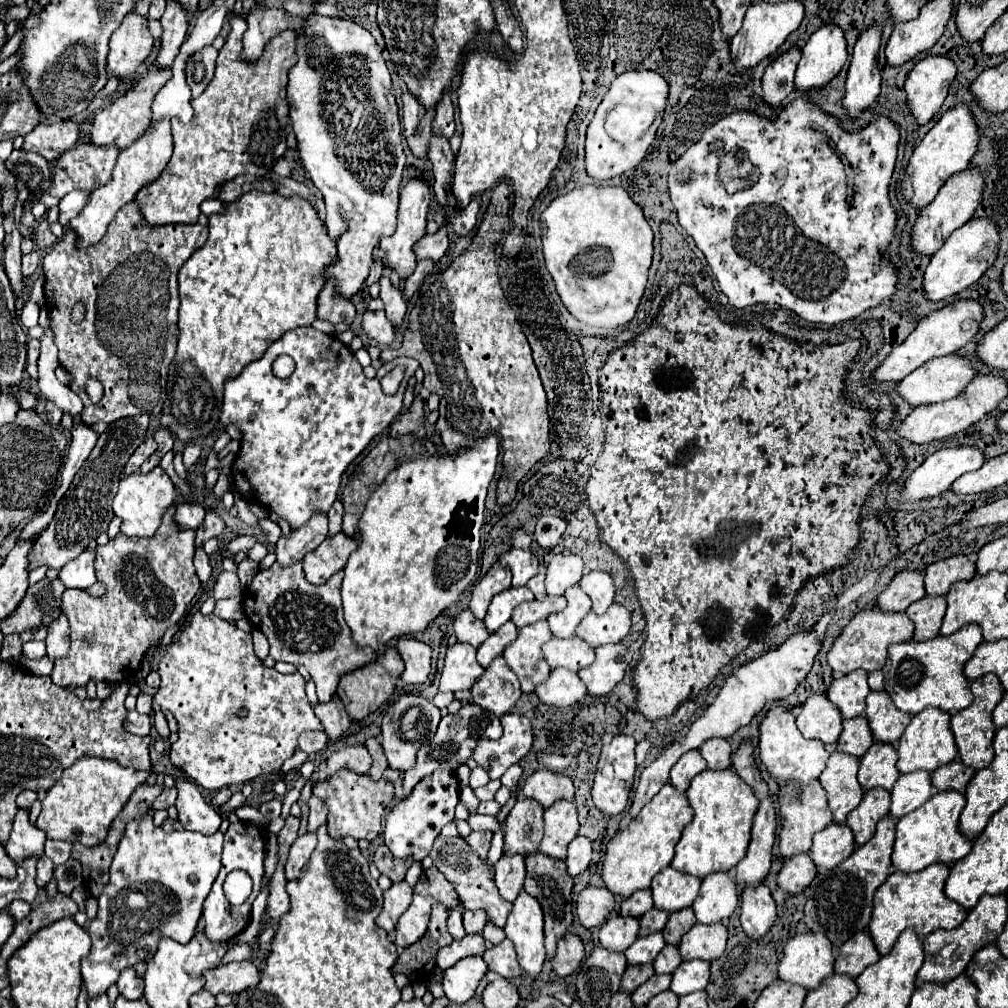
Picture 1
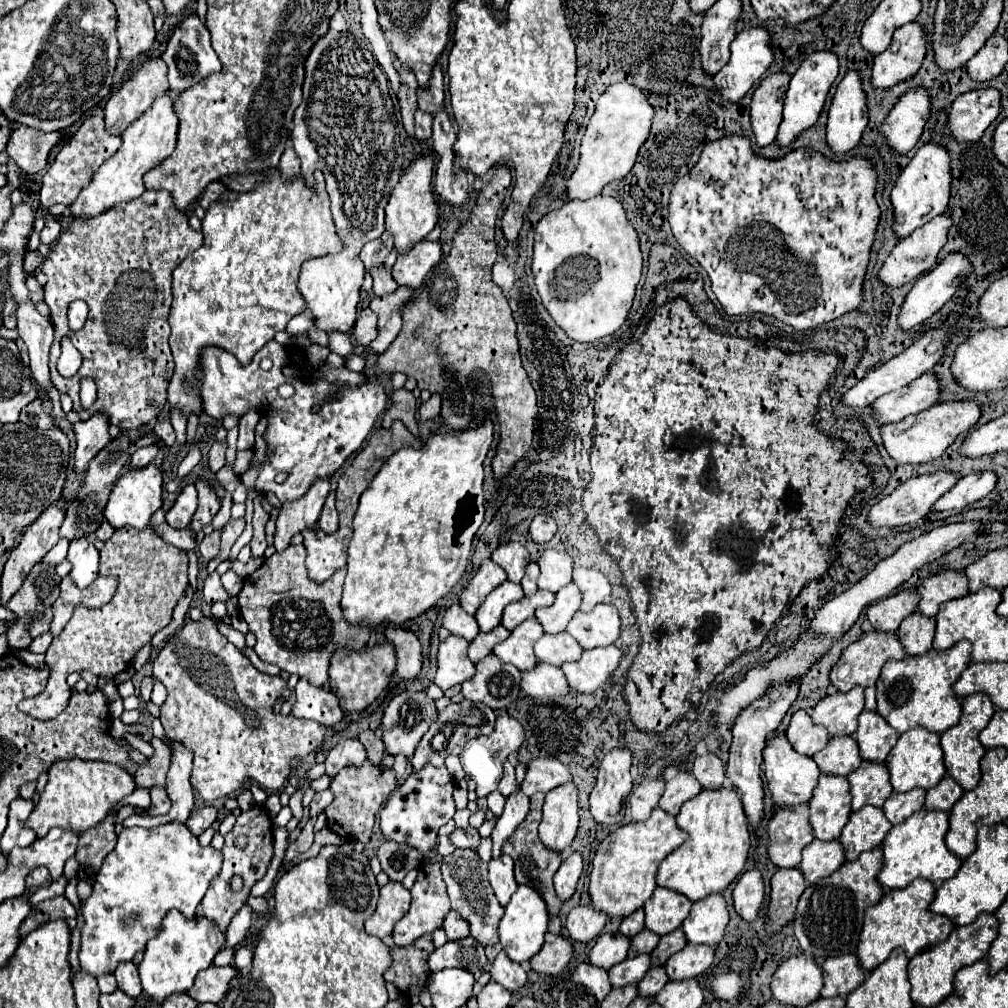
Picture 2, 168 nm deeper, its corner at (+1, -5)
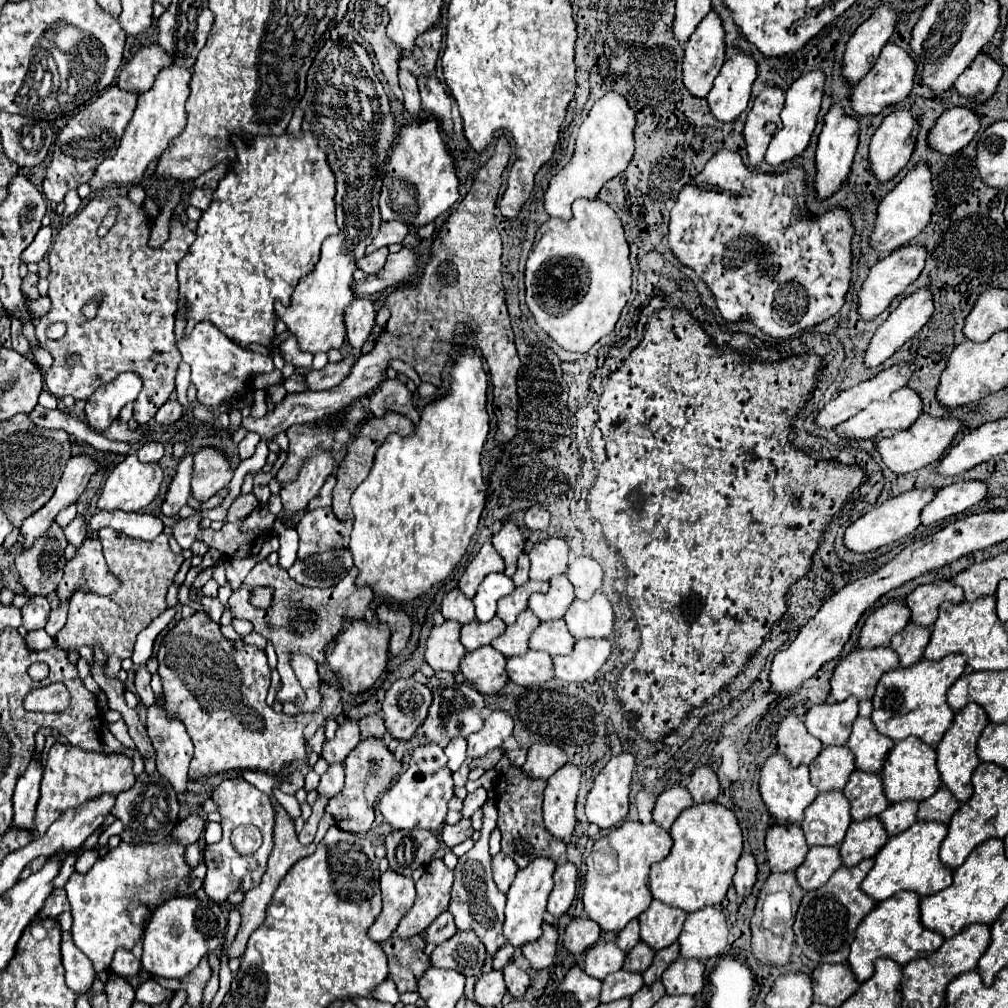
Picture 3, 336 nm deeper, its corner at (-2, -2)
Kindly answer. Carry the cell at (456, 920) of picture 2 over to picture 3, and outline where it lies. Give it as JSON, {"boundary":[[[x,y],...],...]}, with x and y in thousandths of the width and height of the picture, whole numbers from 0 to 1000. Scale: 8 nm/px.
{"boundary":[[[438,906],[426,920],[424,920],[424,924],[422,924],[422,934],[424,936],[432,936],[432,938],[436,938],[436,936],[439,936],[443,930],[447,930],[447,928],[451,928],[453,926],[453,922],[449,920],[451,916],[449,916],[449,912],[447,912],[447,906]]]}

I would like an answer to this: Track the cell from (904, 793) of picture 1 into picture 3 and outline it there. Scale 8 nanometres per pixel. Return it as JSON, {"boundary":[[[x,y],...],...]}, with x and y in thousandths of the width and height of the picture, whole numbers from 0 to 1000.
{"boundary":[[[884,797],[880,801],[880,805],[876,805],[872,809],[872,814],[876,816],[878,824],[882,830],[886,828],[892,828],[894,824],[902,822],[908,814],[910,814],[910,801],[912,797]]]}

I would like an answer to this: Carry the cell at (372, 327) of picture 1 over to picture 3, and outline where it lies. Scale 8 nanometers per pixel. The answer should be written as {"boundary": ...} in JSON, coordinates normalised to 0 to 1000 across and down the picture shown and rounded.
{"boundary":[[[352,297],[344,309],[340,311],[342,326],[344,326],[344,336],[350,344],[358,344],[362,336],[368,332],[368,326],[372,324],[372,305],[366,297]]]}

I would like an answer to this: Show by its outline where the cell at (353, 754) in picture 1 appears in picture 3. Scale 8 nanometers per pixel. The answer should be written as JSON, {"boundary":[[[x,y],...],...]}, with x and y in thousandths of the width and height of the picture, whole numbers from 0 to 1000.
{"boundary":[[[342,715],[334,721],[332,731],[320,737],[318,751],[324,753],[324,757],[340,757],[342,751],[346,749],[346,745],[352,743],[356,733],[358,733],[358,729],[356,729],[354,717],[352,715]]]}

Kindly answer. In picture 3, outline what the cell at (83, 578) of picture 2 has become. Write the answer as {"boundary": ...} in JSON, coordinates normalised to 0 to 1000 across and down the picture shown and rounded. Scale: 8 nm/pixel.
{"boundary":[[[76,511],[76,513],[64,523],[64,531],[66,531],[66,537],[68,537],[68,539],[72,539],[74,543],[80,543],[82,535],[86,533],[84,513],[82,513],[82,511]]]}

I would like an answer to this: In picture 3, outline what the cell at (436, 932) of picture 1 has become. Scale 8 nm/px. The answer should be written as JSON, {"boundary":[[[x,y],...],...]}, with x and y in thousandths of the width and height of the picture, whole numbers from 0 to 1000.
{"boundary":[[[412,928],[408,932],[388,930],[380,936],[380,943],[386,951],[386,971],[394,977],[396,985],[414,983],[418,967],[428,959],[426,949],[420,945],[422,932]]]}

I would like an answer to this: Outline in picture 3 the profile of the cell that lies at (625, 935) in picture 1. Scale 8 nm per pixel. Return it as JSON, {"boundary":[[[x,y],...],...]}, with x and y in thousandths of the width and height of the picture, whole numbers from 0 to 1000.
{"boundary":[[[594,934],[580,945],[578,963],[594,973],[618,959],[620,947],[610,939],[610,934]]]}

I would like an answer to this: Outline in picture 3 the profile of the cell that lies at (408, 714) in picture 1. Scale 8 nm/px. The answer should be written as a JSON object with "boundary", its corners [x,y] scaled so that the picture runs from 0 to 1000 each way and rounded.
{"boundary":[[[406,674],[392,676],[380,693],[382,721],[396,735],[406,735],[412,723],[422,715],[424,701],[428,699],[428,686],[424,680]]]}

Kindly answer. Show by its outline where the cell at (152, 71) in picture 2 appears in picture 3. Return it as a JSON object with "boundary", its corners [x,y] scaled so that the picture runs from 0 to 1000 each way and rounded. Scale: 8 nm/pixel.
{"boundary":[[[150,43],[146,47],[140,47],[118,70],[116,84],[124,90],[146,90],[150,88],[154,76],[162,66],[166,66],[172,59],[166,55],[166,51],[158,43]]]}

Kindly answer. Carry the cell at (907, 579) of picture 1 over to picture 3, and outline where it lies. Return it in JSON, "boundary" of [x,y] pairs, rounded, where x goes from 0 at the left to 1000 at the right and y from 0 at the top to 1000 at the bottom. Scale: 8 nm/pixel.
{"boundary":[[[884,596],[872,604],[868,604],[854,628],[852,628],[852,640],[856,644],[868,644],[868,642],[880,642],[884,632],[892,628],[900,618],[902,618],[904,606],[900,606],[900,600],[892,596]]]}

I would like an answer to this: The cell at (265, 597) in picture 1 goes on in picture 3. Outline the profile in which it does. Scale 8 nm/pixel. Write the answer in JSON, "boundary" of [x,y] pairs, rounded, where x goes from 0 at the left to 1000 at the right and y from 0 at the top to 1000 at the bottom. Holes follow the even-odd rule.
{"boundary":[[[257,557],[245,570],[241,582],[233,586],[227,594],[227,606],[233,614],[245,614],[251,618],[253,626],[259,628],[265,636],[273,640],[277,660],[275,668],[279,672],[279,684],[275,688],[275,693],[279,695],[291,695],[293,689],[293,668],[289,666],[289,660],[285,658],[285,646],[297,646],[301,650],[307,650],[314,658],[322,658],[322,642],[332,634],[332,630],[338,626],[338,618],[342,614],[360,614],[362,604],[368,598],[368,582],[354,582],[352,574],[356,570],[356,564],[350,563],[342,574],[332,578],[324,584],[311,584],[311,582],[297,582],[285,566],[277,561],[267,561],[265,557]],[[249,582],[271,582],[273,592],[265,606],[257,606],[255,602],[249,602]]]}

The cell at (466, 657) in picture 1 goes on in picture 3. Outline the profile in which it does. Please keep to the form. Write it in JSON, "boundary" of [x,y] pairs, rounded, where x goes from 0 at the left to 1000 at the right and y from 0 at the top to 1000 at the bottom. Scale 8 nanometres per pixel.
{"boundary":[[[441,616],[439,620],[432,620],[424,632],[422,638],[422,656],[432,664],[432,666],[455,666],[455,654],[461,650],[461,642],[455,636],[455,626],[457,620],[453,616]]]}

